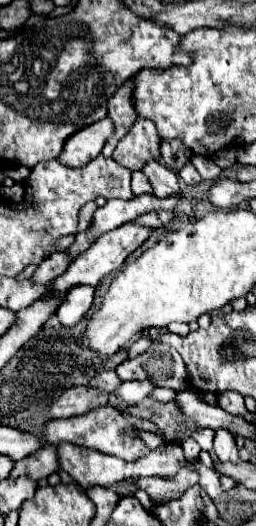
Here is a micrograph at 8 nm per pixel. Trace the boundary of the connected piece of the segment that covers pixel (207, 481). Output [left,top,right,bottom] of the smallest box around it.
[189,460,221,498]

